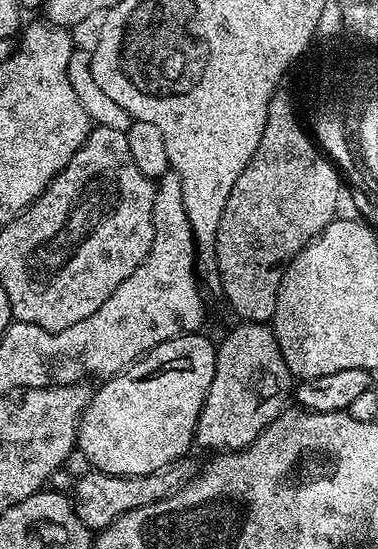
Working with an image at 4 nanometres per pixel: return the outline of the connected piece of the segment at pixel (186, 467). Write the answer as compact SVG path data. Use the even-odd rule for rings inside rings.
M183 457L156 469L156 473L144 473L143 475L109 475L103 471L87 470L87 475L78 479L78 484L72 490L72 502L80 521L89 527L91 532L103 531L116 517L128 513L134 509L140 509L152 501L160 501L172 493L176 493L193 479L196 474L196 466L190 457Z

